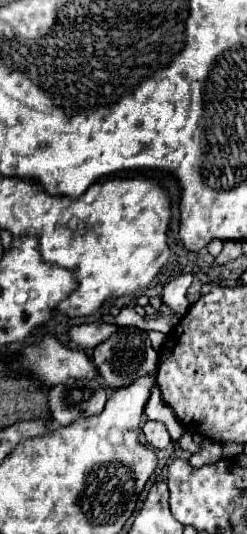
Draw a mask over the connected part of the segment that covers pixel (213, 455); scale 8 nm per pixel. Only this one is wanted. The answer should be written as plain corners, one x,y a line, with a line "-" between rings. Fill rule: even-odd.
205,439
205,441
201,443
201,451
189,457
189,465
195,467
195,469
199,469
199,467
203,467
203,465
217,463
219,459
221,459
221,447
219,447
217,443

